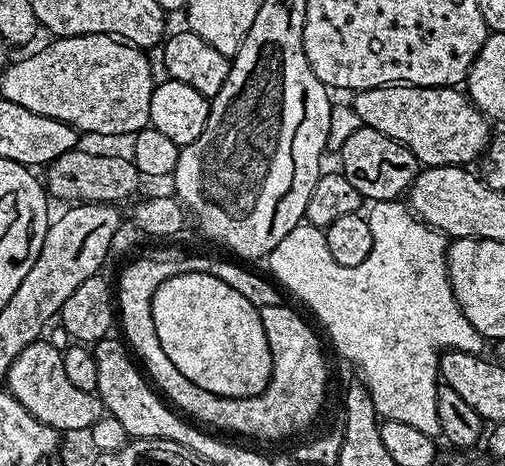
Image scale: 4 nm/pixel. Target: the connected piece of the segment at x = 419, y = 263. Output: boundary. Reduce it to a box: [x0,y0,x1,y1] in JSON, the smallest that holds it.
[266,200,486,438]

